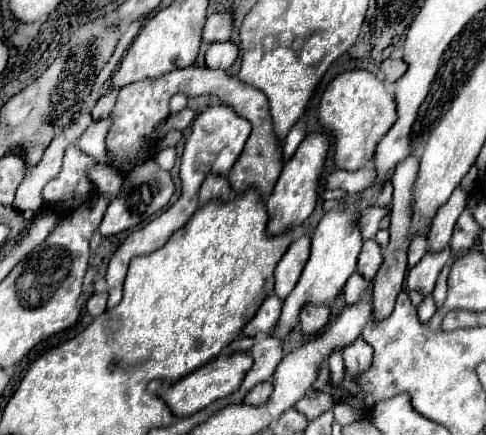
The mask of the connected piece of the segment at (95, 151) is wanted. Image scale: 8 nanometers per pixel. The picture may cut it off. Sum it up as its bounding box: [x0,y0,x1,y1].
[78,118,112,164]

